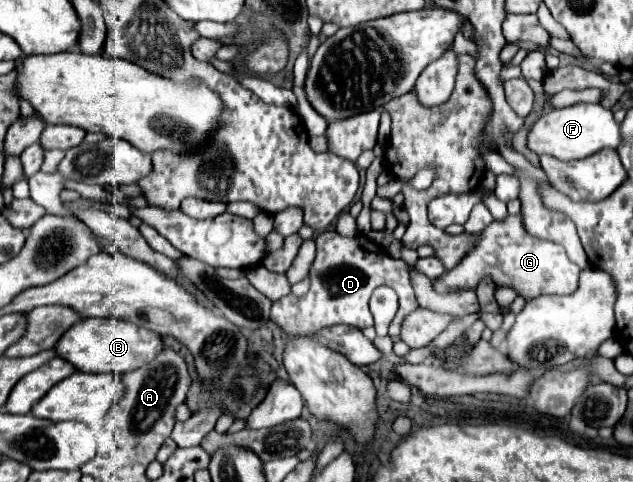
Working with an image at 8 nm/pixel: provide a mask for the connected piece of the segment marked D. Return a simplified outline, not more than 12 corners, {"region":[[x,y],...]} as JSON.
{"region":[[366,235],[316,237],[310,291],[272,305],[284,331],[370,327],[378,285],[418,309],[410,267]]}

